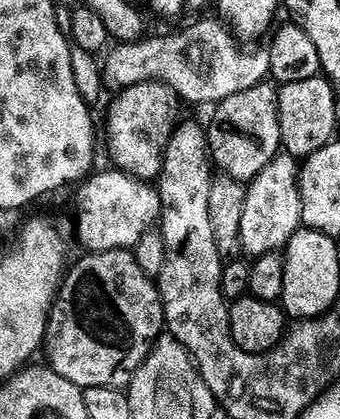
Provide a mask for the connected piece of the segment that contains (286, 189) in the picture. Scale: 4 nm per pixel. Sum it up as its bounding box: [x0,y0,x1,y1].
[240,153,301,259]

